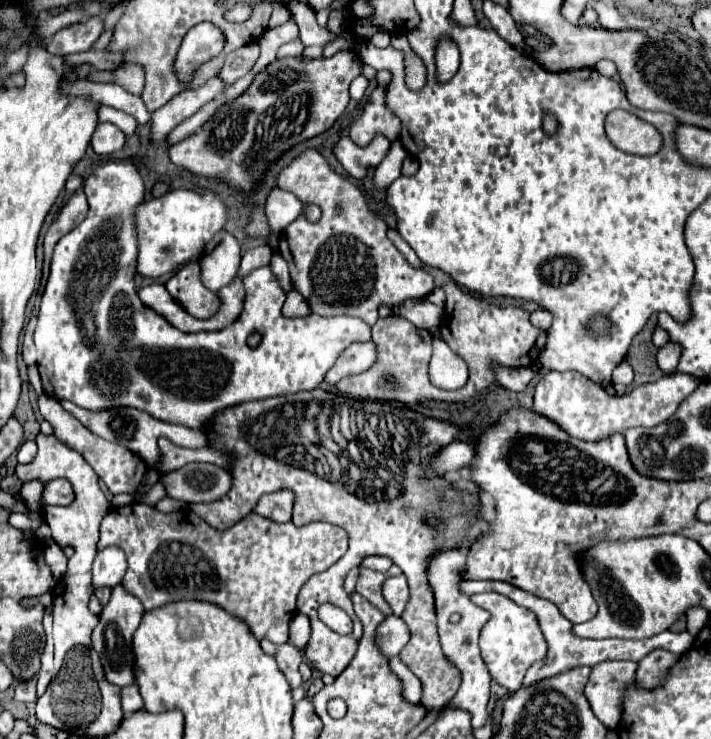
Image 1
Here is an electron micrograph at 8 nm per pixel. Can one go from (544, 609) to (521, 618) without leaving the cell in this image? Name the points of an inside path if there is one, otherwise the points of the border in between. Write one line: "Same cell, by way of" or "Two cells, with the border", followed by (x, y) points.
Two cells, with the border (493, 591), (507, 596), (510, 600), (531, 610), (536, 615), (540, 630), (546, 639), (547, 651)

